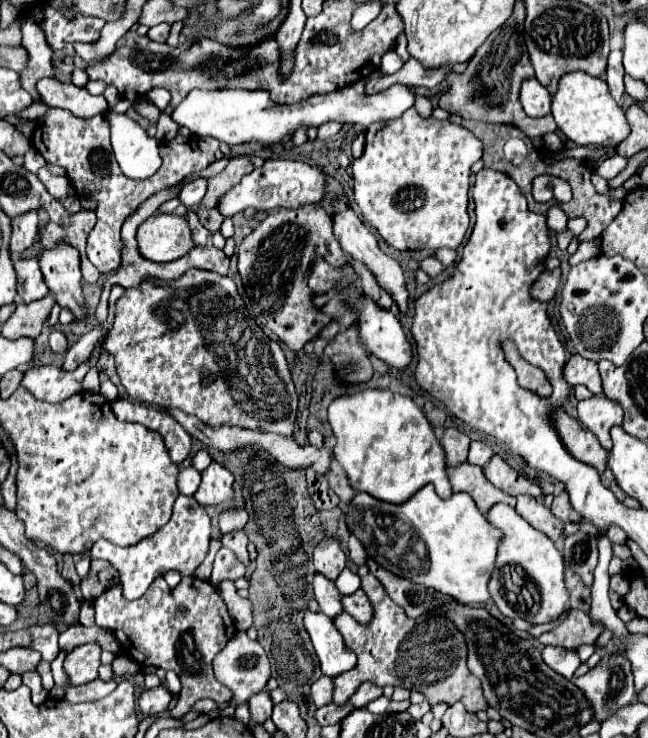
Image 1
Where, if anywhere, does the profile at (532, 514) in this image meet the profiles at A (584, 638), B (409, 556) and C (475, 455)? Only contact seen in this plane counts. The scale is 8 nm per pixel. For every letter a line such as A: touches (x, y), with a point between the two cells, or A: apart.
A: apart
B: apart
C: apart

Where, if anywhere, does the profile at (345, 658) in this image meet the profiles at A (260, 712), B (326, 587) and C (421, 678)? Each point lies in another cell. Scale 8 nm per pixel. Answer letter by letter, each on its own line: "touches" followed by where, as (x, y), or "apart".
A: apart
B: touches (326, 615)
C: touches (348, 648)

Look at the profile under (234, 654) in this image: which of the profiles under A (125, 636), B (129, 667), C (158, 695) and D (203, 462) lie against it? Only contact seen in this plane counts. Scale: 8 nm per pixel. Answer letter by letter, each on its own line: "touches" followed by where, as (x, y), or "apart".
A: touches (214, 673)
B: apart
C: apart
D: apart

